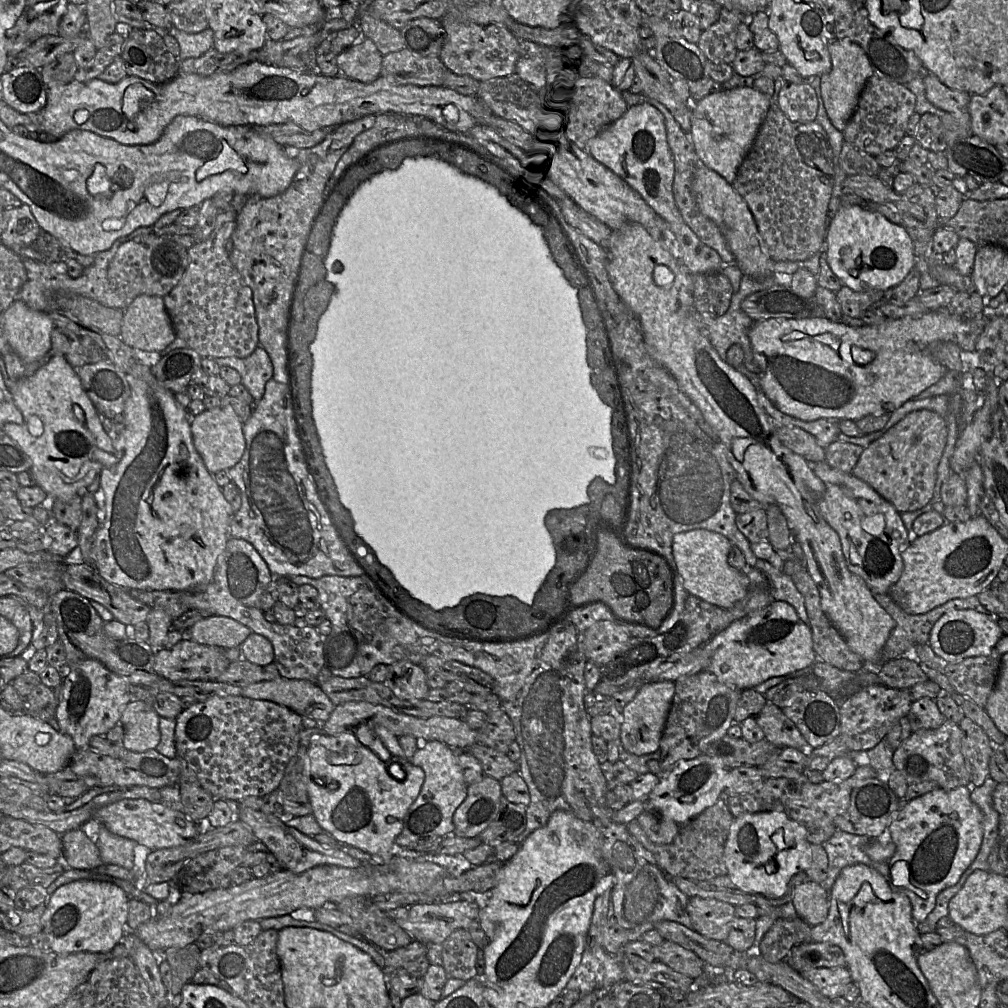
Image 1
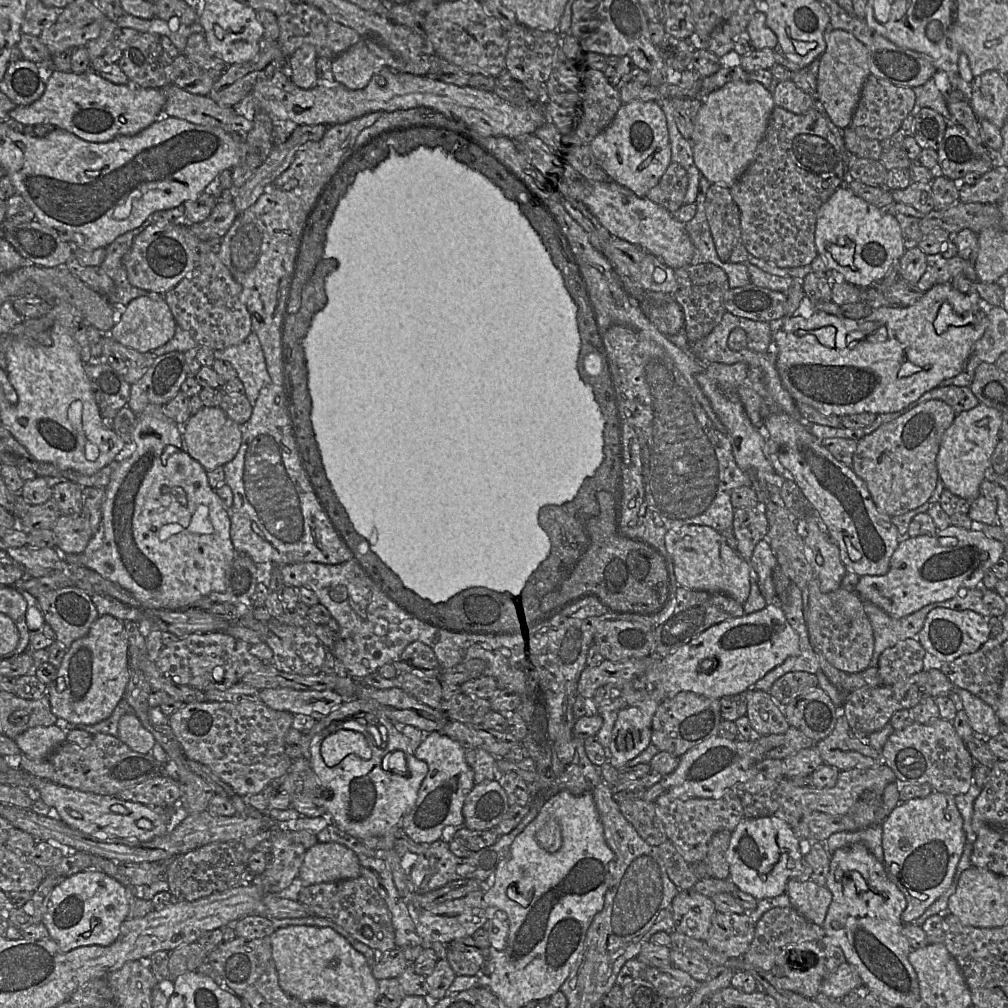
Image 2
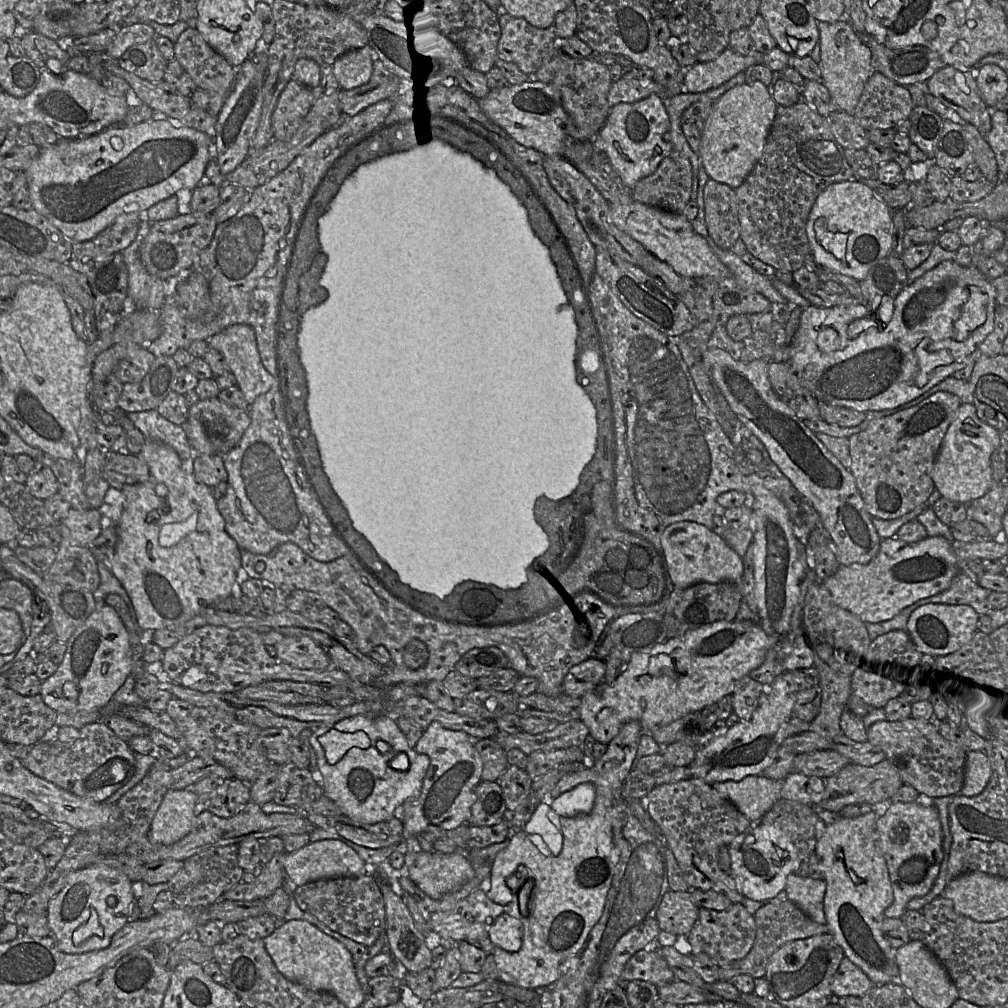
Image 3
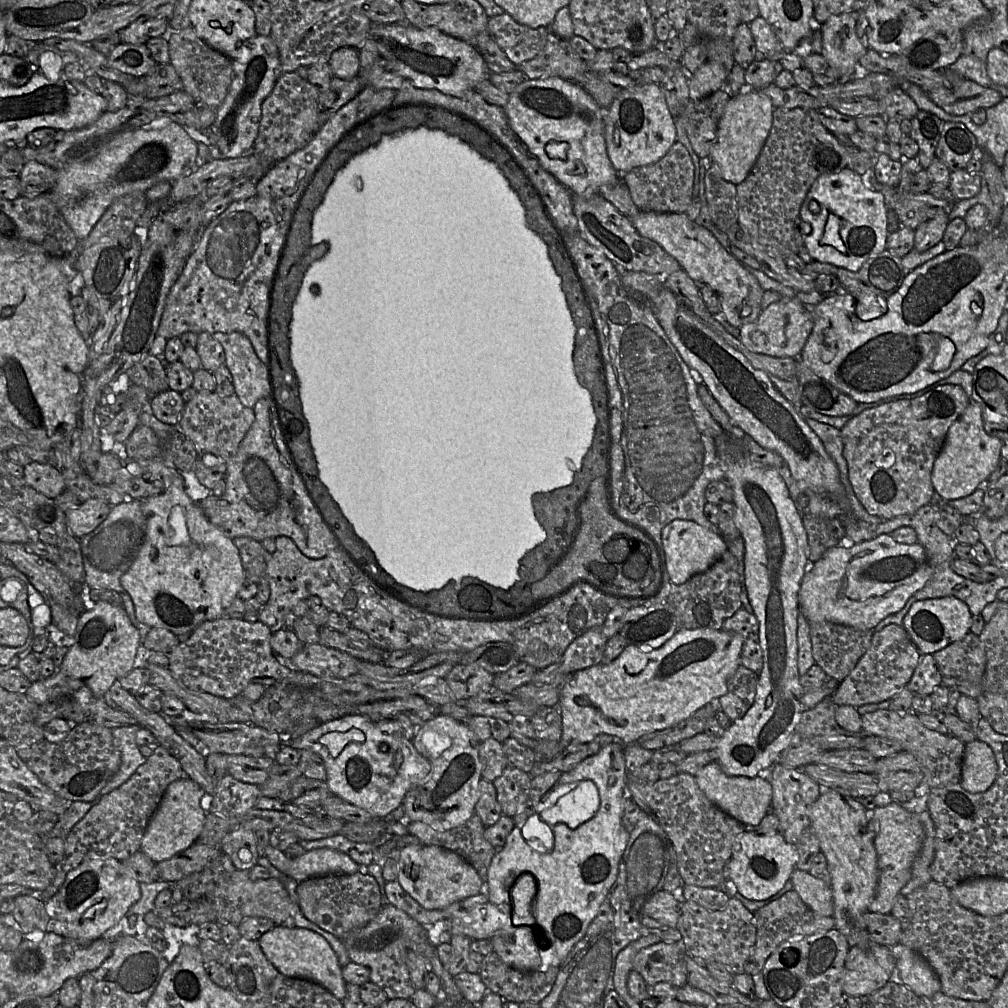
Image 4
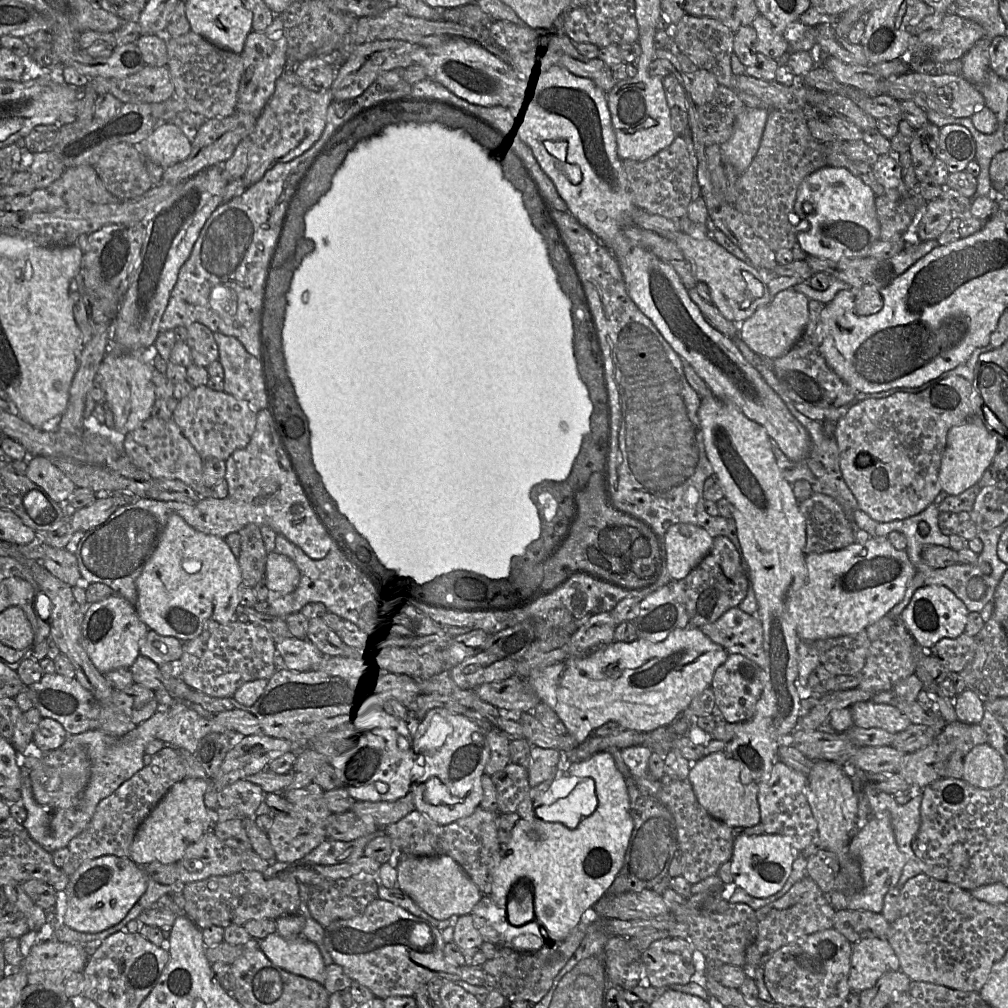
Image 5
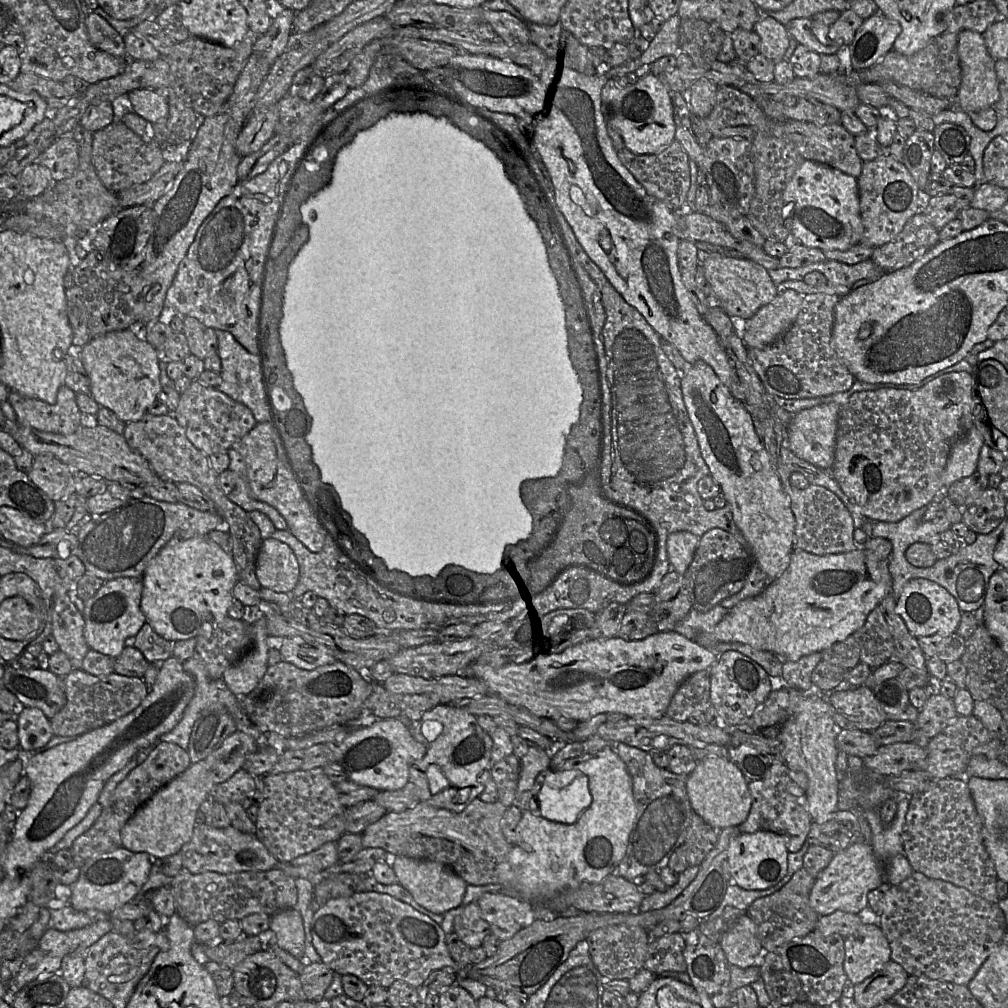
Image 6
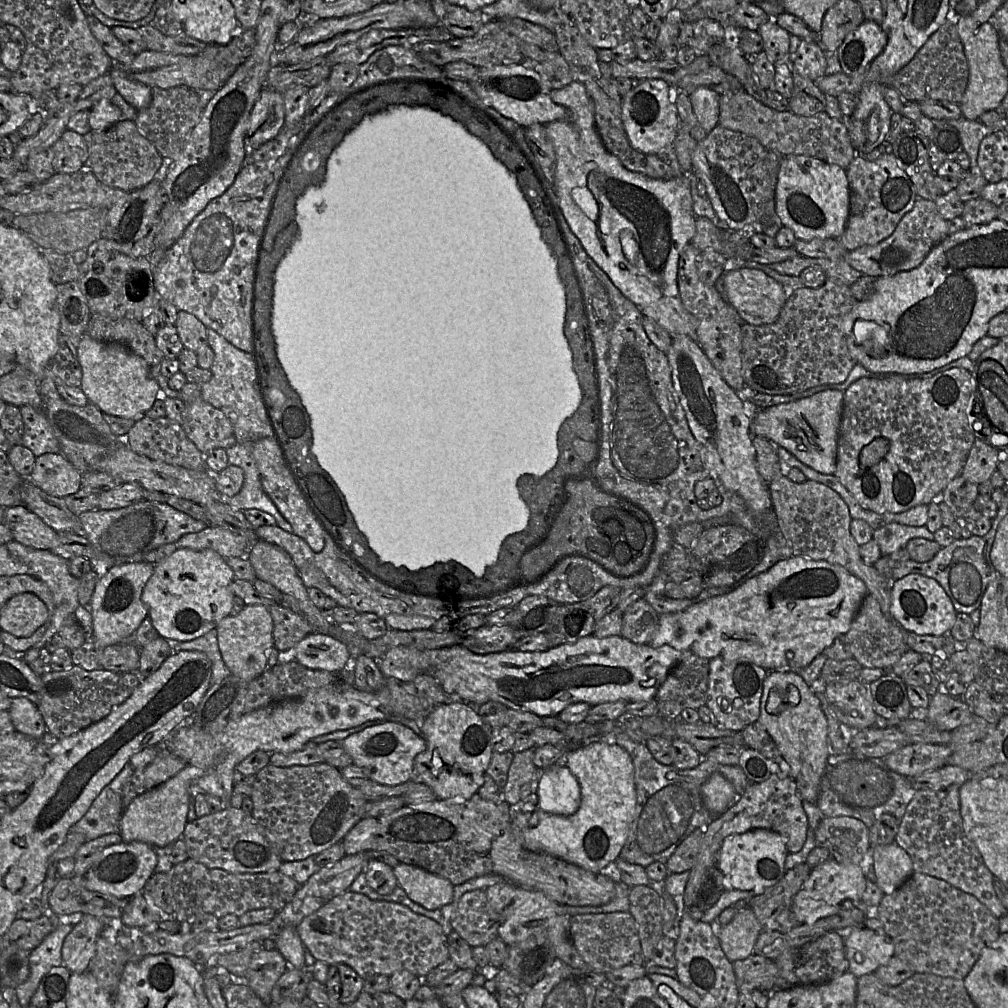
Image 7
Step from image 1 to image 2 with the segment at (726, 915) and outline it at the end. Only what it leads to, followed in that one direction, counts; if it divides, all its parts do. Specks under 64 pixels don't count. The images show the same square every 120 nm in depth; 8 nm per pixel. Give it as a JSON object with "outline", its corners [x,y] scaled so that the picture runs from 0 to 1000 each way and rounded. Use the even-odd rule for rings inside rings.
{"outline":[[[677,883],[667,894],[668,923],[699,933],[710,906],[705,891],[688,883]]]}

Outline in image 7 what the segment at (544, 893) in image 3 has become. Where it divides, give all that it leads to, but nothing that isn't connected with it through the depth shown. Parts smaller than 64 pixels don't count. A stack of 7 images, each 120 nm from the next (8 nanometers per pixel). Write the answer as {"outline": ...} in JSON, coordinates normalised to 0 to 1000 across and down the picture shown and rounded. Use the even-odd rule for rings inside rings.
{"outline":[[[594,734],[563,744],[549,760],[563,761],[571,771],[576,784],[573,804],[565,810],[558,810],[532,800],[528,805],[511,811],[510,827],[523,843],[541,846],[582,864],[595,866],[615,851],[630,808],[627,753],[613,738]]]}

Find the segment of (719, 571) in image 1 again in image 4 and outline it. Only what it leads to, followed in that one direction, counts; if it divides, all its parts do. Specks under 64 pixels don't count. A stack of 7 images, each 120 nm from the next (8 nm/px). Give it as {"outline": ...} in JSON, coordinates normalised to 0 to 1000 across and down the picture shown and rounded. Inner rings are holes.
{"outline":[[[669,516],[660,522],[657,539],[663,571],[669,580],[679,579],[688,571],[700,566],[722,546],[720,536],[713,529],[682,516]]]}

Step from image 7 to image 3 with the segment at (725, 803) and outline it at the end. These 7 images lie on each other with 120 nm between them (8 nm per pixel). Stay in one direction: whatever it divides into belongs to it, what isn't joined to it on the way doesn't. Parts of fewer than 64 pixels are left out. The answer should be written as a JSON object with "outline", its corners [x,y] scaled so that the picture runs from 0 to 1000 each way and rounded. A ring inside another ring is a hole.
{"outline":[[[745,769],[734,775],[709,776],[705,781],[728,798],[745,816],[752,816],[766,799],[776,793],[776,779],[777,774]]]}

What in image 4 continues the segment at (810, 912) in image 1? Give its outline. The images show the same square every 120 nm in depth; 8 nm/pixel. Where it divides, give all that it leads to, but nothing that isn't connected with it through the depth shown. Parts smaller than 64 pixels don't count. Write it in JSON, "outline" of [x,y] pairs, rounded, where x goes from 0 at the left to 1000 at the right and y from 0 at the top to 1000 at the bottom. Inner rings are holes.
{"outline":[[[791,862],[787,863],[784,873],[787,882],[806,904],[815,909],[826,910],[827,897],[824,879],[801,864]]]}

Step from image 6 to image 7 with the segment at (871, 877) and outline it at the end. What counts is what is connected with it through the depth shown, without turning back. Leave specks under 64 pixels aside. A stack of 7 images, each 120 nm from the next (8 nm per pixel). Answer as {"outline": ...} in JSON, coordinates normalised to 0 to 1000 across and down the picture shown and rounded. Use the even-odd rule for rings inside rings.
{"outline":[[[826,851],[806,861],[794,884],[786,895],[786,905],[793,917],[807,918],[813,912],[831,907],[837,894],[844,894],[846,898],[860,904],[855,895],[855,888],[859,881],[860,871],[854,859],[850,856],[831,856]]]}

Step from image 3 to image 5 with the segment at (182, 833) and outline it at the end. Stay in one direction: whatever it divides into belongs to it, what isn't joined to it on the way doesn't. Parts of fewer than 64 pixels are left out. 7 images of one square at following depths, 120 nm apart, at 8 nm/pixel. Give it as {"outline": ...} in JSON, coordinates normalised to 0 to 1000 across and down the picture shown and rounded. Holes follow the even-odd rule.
{"outline":[[[188,771],[173,777],[139,817],[129,840],[128,850],[131,854],[139,859],[150,855],[178,854],[185,841],[208,823],[216,813],[214,805],[207,804],[202,798],[202,787],[206,779],[204,774]]]}

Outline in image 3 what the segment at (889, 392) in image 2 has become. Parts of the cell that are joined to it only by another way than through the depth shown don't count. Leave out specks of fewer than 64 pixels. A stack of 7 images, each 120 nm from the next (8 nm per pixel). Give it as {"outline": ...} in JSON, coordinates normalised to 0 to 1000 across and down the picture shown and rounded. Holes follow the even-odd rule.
{"outline":[[[938,258],[903,281],[888,295],[887,309],[881,320],[873,321],[871,313],[866,313],[869,317],[869,321],[863,323],[847,335],[842,335],[841,333],[842,322],[848,317],[864,313],[864,310],[857,302],[849,300],[844,303],[833,303],[828,305],[812,305],[805,302],[801,306],[798,306],[794,313],[793,324],[784,342],[783,359],[795,380],[812,398],[816,398],[827,403],[843,405],[852,409],[885,406],[910,395],[939,374],[944,373],[947,368],[955,365],[963,351],[970,346],[971,342],[976,338],[980,331],[984,329],[987,319],[988,304],[988,289],[982,277],[978,276],[965,263],[953,264],[946,258]]]}

